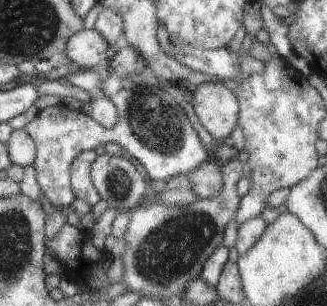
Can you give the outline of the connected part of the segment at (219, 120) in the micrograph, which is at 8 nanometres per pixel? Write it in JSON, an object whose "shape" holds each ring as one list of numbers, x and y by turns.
{"shape":[[201,83,190,103,199,125,213,141,227,138,236,127,238,100,222,84]]}

